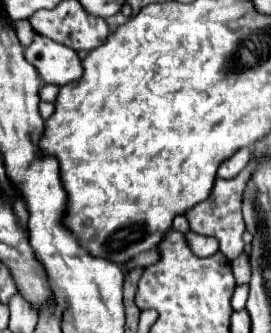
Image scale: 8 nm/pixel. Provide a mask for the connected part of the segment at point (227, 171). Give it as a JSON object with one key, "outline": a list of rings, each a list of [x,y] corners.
{"outline":[[[248,147],[240,149],[236,155],[232,155],[228,161],[224,161],[224,163],[220,165],[218,177],[222,177],[222,179],[232,179],[234,175],[238,175],[238,173],[248,165],[250,159],[252,159],[252,149],[248,149]]]}

